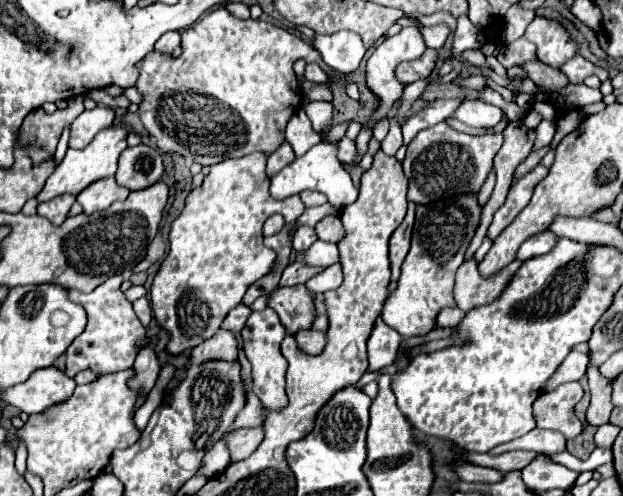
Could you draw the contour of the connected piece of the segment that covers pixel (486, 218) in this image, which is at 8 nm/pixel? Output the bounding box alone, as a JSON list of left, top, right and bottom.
[467,120,535,258]

